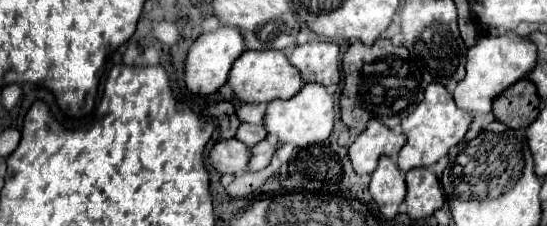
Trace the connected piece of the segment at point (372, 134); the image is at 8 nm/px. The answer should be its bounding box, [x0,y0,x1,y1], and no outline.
[349,119,405,173]

